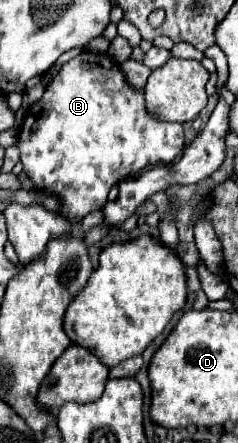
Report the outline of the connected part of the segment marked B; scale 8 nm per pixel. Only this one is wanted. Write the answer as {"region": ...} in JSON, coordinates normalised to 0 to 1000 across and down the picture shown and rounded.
{"region":[[[345,117],[336,126],[319,126],[311,135],[294,135],[286,144],[261,149],[261,158],[244,163],[235,176],[218,176],[210,194],[193,199],[185,217],[143,235],[126,239],[126,248],[109,253],[109,266],[101,266],[101,280],[92,280],[92,293],[84,293],[84,366],[101,370],[101,388],[118,393],[118,402],[193,438],[235,438],[252,442],[261,451],[261,483],[294,497],[345,497],[361,483],[378,483],[387,474],[412,474],[445,460],[445,447],[454,447],[454,433],[479,415],[529,406],[538,397],[563,397],[563,393],[588,393],[605,379],[622,375],[647,375],[655,366],[689,366],[689,370],[714,370],[765,339],[773,339],[773,293],[765,293],[765,280],[748,275],[672,275],[655,271],[639,257],[613,253],[613,239],[605,239],[605,208],[597,203],[563,203],[529,190],[529,176],[521,176],[521,163],[504,158],[504,149],[454,126],[454,122],[395,122],[395,117]]]}

